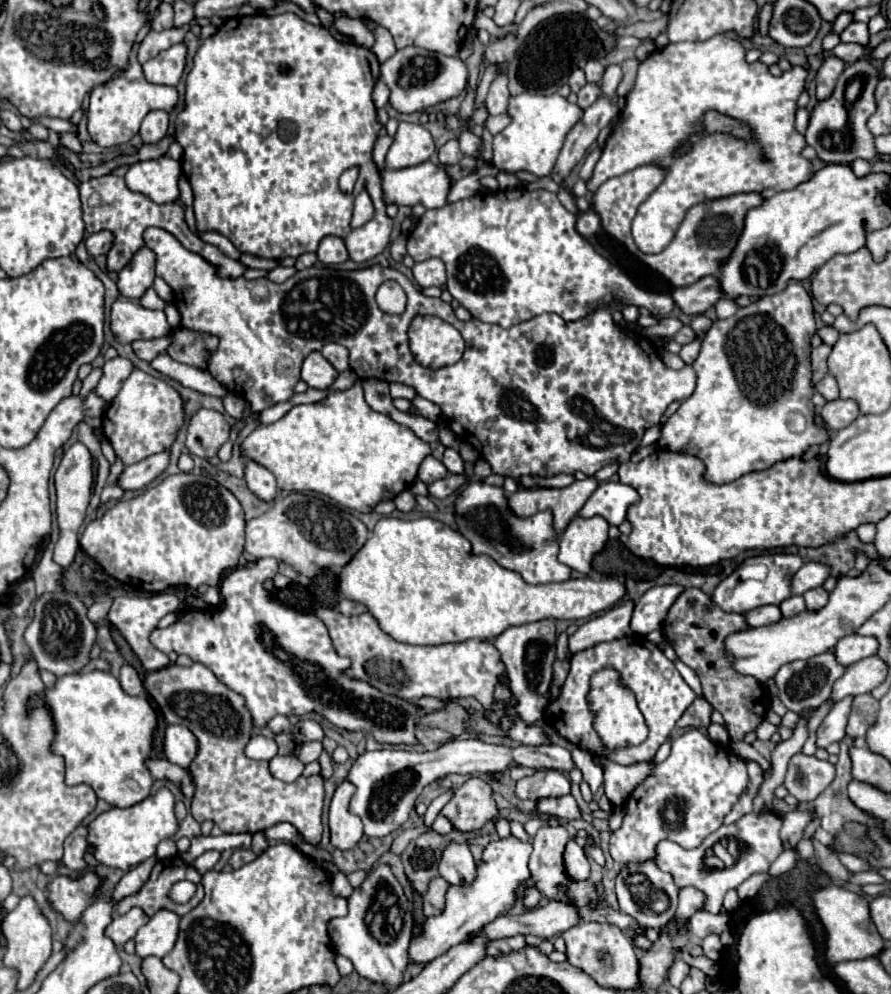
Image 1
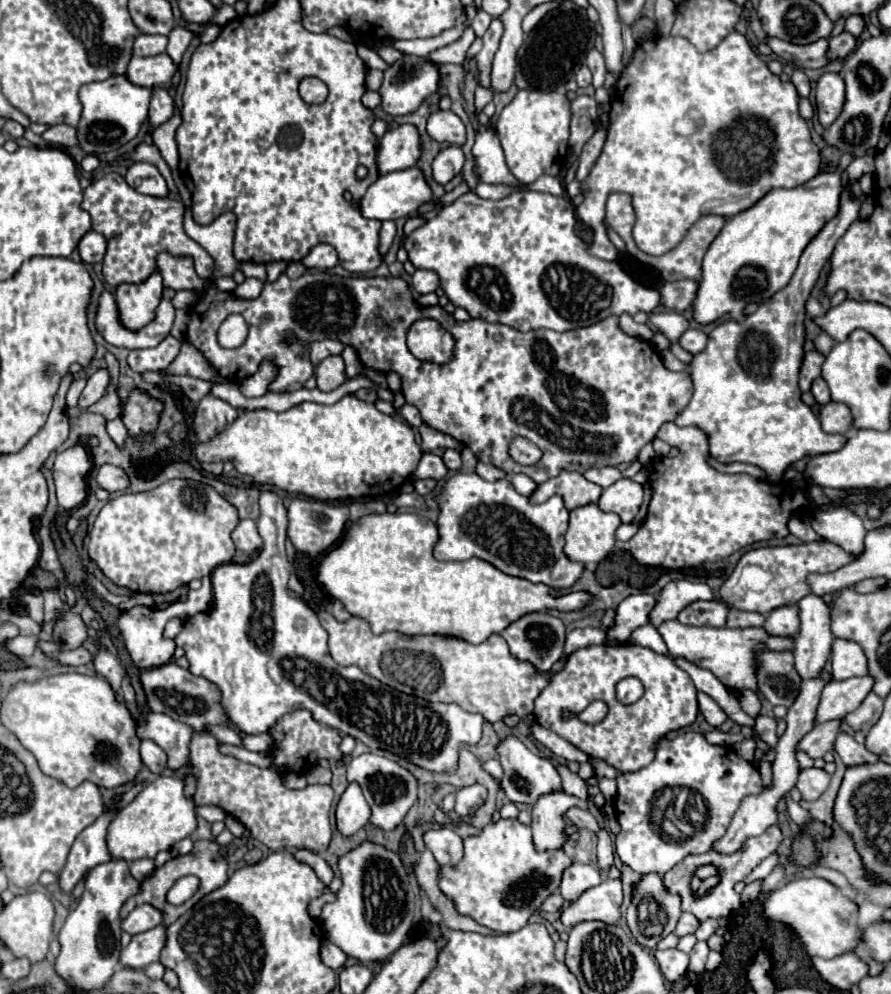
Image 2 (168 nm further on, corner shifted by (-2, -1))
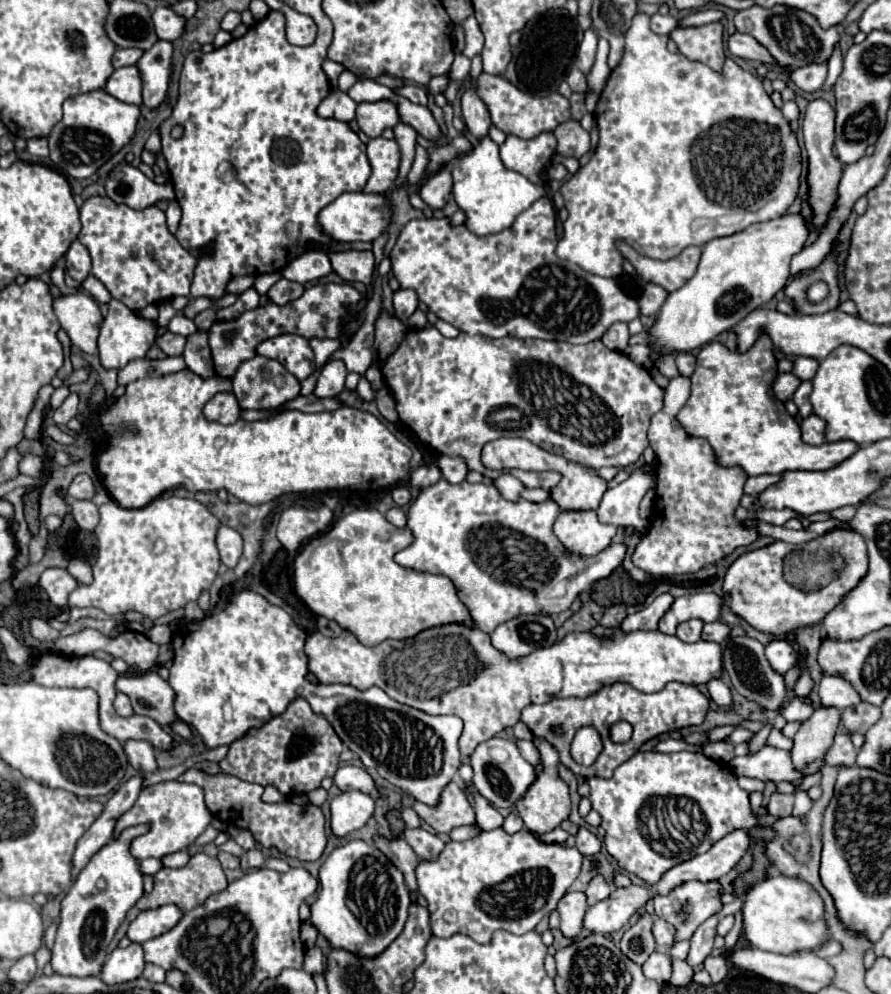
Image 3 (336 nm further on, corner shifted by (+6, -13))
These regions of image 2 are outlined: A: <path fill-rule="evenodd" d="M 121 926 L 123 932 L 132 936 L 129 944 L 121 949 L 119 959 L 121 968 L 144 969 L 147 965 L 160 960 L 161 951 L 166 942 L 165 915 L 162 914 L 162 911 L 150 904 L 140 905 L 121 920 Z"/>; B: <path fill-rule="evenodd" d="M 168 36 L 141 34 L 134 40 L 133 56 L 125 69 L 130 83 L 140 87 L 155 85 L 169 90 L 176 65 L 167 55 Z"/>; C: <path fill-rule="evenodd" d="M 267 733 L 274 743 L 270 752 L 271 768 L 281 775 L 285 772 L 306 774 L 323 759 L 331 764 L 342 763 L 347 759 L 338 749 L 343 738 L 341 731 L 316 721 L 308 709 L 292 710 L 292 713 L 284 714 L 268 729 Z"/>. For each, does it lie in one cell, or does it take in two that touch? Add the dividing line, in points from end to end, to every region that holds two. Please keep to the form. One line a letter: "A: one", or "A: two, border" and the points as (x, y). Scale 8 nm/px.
A: two, border (164, 924), (158, 924), (132, 936)
B: two, border (164, 52), (150, 56), (133, 56)
C: one

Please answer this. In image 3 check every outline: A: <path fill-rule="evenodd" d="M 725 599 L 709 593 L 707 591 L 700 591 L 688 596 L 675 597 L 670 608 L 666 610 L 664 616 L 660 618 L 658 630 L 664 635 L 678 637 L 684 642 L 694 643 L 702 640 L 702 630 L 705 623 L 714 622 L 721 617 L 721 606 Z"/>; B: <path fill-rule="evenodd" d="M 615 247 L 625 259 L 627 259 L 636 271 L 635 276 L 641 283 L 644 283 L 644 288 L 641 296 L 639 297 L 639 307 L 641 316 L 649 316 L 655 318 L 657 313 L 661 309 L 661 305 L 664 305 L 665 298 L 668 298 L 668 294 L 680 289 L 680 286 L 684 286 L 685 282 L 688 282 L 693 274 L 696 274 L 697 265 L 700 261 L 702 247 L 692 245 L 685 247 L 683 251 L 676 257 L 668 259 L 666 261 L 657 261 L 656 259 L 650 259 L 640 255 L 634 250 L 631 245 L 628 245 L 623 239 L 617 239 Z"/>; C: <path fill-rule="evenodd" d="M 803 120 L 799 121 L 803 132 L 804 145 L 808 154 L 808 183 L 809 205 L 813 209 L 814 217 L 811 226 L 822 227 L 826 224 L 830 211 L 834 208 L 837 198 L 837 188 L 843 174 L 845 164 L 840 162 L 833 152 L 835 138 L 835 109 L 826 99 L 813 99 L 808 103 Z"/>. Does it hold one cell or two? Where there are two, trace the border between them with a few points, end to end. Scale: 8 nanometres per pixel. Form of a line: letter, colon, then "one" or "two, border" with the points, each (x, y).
A: two, border (704, 623), (696, 618), (686, 620), (677, 627), (675, 635)
B: two, border (644, 284), (649, 281), (653, 282), (661, 286), (668, 293)
C: one

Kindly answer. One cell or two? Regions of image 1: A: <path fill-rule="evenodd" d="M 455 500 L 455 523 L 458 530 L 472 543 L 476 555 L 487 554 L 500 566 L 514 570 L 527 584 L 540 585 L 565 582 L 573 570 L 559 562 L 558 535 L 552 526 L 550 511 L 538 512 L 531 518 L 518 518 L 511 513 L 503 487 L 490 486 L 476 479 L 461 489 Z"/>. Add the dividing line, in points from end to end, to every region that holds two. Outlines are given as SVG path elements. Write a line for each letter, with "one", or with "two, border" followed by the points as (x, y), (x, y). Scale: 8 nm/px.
A: one

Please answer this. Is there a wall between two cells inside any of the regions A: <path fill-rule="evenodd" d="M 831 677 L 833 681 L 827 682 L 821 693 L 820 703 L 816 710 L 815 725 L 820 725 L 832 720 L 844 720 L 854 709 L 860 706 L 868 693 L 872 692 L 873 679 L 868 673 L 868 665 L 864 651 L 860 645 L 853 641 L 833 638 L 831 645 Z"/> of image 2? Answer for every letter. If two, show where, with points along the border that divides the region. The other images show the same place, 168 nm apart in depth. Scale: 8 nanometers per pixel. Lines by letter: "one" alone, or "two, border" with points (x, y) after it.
A: two, border (866, 674), (852, 676), (843, 680), (833, 680)

